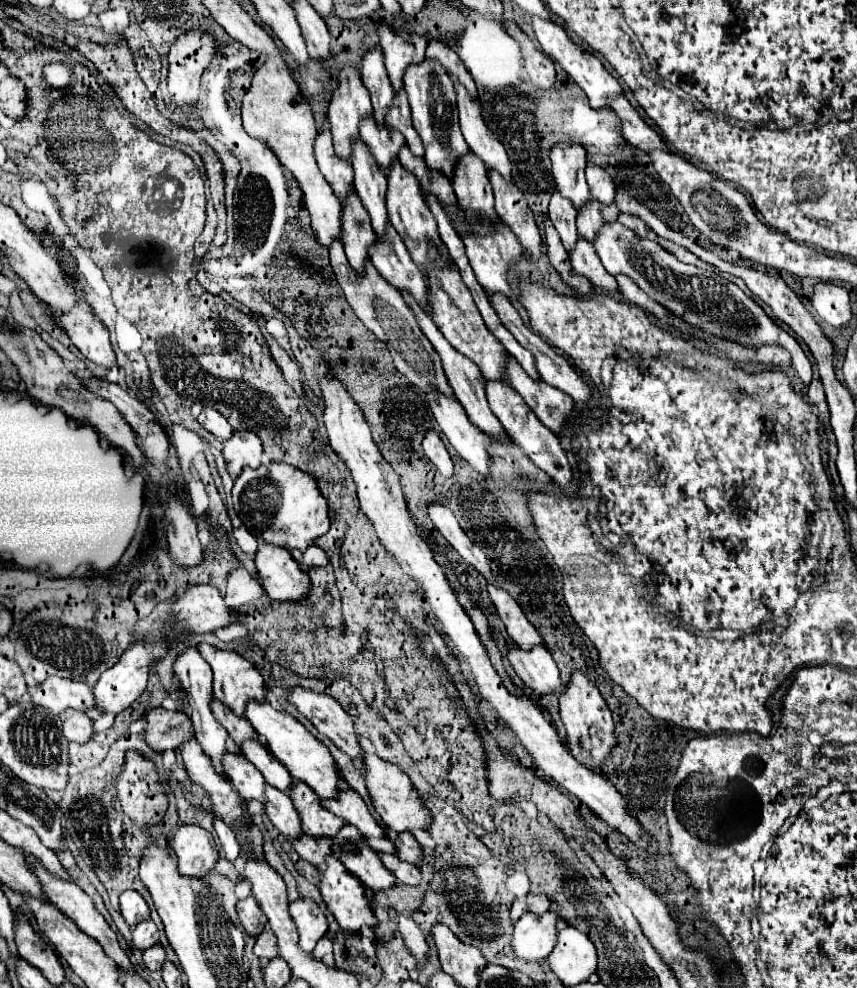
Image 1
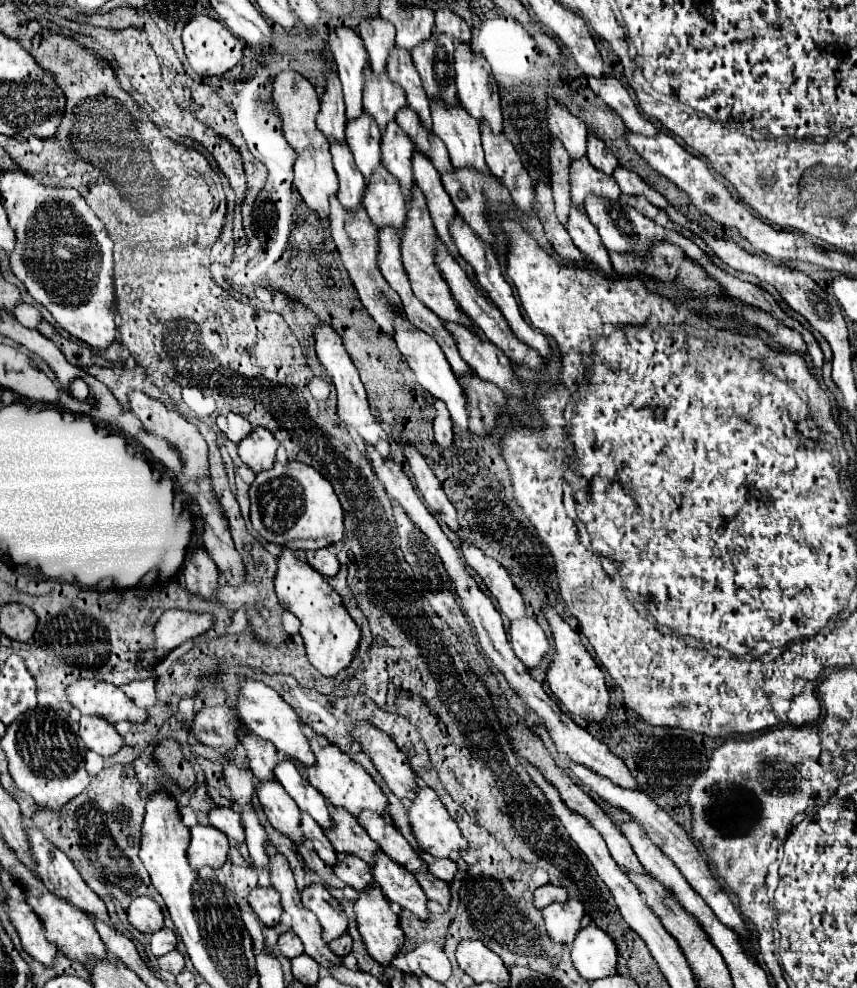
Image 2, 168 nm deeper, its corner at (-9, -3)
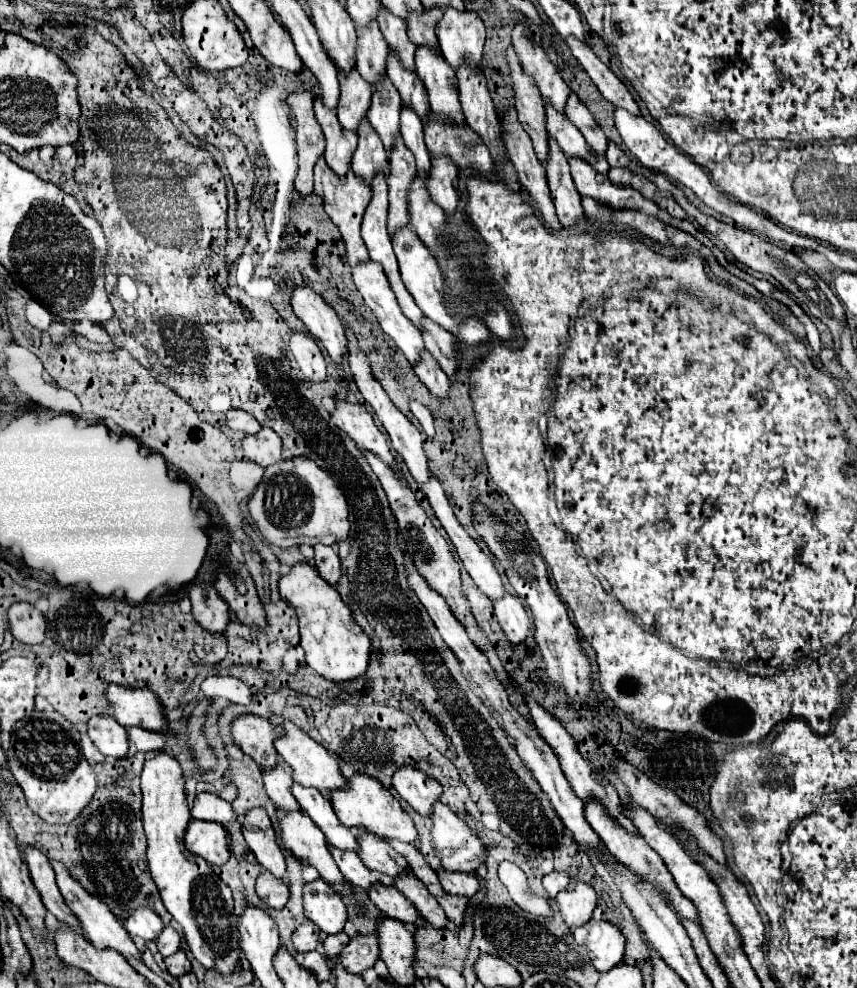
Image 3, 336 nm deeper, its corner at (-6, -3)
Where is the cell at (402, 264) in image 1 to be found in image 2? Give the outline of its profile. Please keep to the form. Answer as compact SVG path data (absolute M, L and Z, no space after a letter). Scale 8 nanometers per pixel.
M378 164L374 174L366 180L362 204L378 228L394 226L400 230L406 222L406 198L398 186L398 178L394 178L384 164Z

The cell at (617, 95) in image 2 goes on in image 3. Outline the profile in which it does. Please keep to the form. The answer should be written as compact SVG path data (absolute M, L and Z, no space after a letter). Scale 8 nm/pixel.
M569 38L567 46L571 48L573 56L579 60L579 64L589 74L589 78L593 80L593 84L599 88L601 96L607 102L611 102L615 108L625 108L631 114L639 114L639 106L633 100L627 86L591 52L591 48L587 44L583 44L579 40L575 42L575 38Z

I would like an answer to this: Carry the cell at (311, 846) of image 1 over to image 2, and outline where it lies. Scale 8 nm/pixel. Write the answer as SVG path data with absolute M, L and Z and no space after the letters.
M338 854L338 864L334 864L334 872L342 882L354 886L356 892L366 892L368 888L372 888L376 884L370 866L350 854L346 854L346 856Z

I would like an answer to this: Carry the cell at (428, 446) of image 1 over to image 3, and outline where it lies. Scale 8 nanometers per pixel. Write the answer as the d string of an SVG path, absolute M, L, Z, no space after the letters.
M425 352L423 362L419 366L415 366L415 374L437 400L447 400L451 380L445 376L445 372L439 368L439 364L433 360L433 356L429 352Z

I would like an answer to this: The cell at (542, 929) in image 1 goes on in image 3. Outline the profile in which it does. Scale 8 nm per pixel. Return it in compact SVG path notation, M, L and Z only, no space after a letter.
M583 882L569 884L569 888L559 892L555 900L559 904L559 912L563 916L563 922L569 928L583 926L591 918L595 906L597 906L597 894L595 894L593 886L583 884Z

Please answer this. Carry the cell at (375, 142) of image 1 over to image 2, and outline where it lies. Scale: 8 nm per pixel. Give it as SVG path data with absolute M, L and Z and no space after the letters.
M370 64L364 70L364 78L364 110L378 122L380 130L384 130L386 124L396 118L396 112L406 104L406 96L398 84L390 82L386 72L382 76L376 76L370 70Z

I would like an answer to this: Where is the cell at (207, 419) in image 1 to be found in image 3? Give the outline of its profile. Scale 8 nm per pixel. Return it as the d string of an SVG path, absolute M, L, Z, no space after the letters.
M229 410L225 414L225 424L235 432L245 432L245 434L255 434L261 430L259 422L243 410Z

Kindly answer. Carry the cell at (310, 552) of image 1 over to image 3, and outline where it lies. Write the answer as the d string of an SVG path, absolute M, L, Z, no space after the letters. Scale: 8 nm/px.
M323 544L315 546L315 568L321 574L321 578L327 580L331 586L337 584L341 576L341 564L337 552L331 546L323 546Z

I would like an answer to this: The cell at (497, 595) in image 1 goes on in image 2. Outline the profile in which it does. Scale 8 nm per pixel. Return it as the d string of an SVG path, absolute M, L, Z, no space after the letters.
M462 540L460 550L462 550L466 564L470 564L476 570L476 574L482 578L482 582L486 584L490 594L496 598L502 614L506 614L510 620L526 616L524 600L522 600L520 592L516 590L516 586L512 584L504 566L500 562L496 562L494 558L486 556L472 542Z

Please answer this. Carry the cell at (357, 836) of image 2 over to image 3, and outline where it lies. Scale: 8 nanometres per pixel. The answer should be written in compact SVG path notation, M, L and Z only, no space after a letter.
M359 830L357 842L359 842L359 858L365 862L367 868L387 876L395 876L403 872L403 868L409 870L401 854L397 854L383 838L375 834L367 834L365 830Z

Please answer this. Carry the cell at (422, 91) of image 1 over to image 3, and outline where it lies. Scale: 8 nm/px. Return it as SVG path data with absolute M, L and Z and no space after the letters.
M443 10L423 12L421 16L411 14L407 20L409 40L415 46L431 46L435 52L439 52L439 42L437 42L437 34L435 34L439 18L443 18Z

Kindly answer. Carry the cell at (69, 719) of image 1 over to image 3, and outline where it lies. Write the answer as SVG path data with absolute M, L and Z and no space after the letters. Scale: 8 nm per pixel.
M93 716L87 722L87 734L95 748L107 756L107 758L123 758L127 754L129 742L127 732L121 724L115 722L115 718L107 716Z

